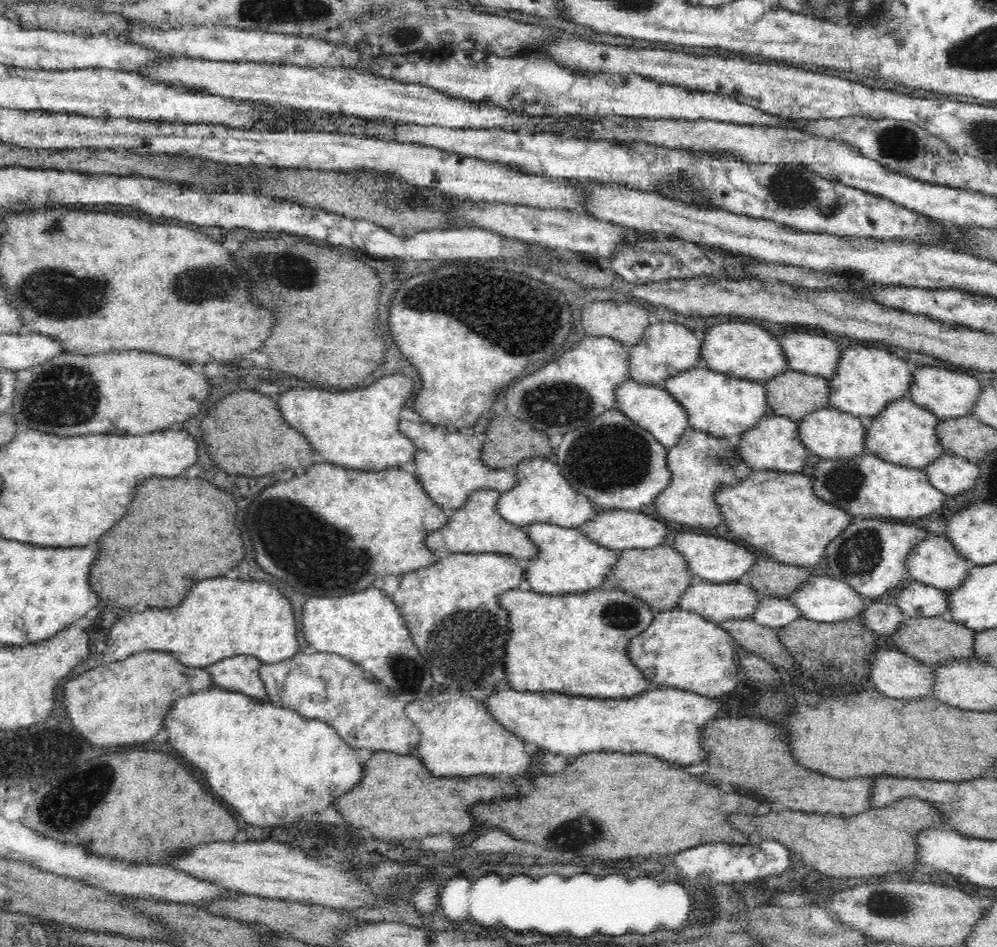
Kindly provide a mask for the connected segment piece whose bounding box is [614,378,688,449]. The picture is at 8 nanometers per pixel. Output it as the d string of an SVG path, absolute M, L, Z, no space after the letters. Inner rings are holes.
M629 378L614 390L616 406L624 416L645 428L654 435L655 440L666 449L673 448L679 441L680 436L688 427L688 417L684 413L684 407L666 391L651 385L640 384Z

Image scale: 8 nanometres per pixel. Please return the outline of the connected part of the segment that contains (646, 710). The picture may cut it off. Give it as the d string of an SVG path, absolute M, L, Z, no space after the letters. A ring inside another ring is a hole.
M502 686L492 691L488 696L486 706L488 712L514 736L522 738L524 742L532 742L544 750L550 750L552 754L562 754L566 758L576 758L580 754L590 752L644 752L652 754L656 758L662 758L666 762L678 762L678 764L694 764L702 762L706 758L704 750L700 748L700 728L716 718L724 706L721 698L708 698L698 694L689 693L672 687L655 686L634 698L576 698L566 696L556 691L552 692L524 692Z

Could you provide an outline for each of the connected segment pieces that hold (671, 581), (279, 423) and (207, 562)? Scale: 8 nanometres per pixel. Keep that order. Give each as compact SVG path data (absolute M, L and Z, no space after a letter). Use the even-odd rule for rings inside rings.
M658 544L652 548L632 548L618 552L616 564L610 568L602 587L620 589L643 600L653 613L660 613L678 607L678 600L696 581L688 571L684 557L672 545Z
M232 392L226 398L222 398L214 410L204 418L202 422L202 434L208 444L210 458L226 472L240 474L240 476L268 476L278 470L296 470L296 468L308 468L312 464L312 448L304 440L300 432L290 428L284 418L280 418L280 412L276 404L268 396L260 396L258 392Z
M152 476L144 480L136 488L126 516L98 542L100 552L90 570L92 590L102 598L108 598L110 606L118 608L128 608L140 602L146 602L150 608L176 606L196 582L222 576L226 570L240 564L244 548L236 526L232 532L234 516L234 498L220 488L214 488L212 478ZM202 522L208 526L200 528ZM174 590L180 594L174 594Z

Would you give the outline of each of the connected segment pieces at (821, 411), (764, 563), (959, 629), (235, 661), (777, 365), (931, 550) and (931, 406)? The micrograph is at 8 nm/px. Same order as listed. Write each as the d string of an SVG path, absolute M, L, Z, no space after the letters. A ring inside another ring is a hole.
M831 406L820 407L812 410L798 422L798 437L802 445L807 449L813 458L829 458L840 460L840 458L854 458L863 453L864 434L866 431L865 421L850 413L840 412Z
M767 557L765 560L757 559L754 562L754 566L752 566L746 574L735 582L747 583L748 586L757 591L758 594L790 597L790 594L792 594L794 590L801 588L805 584L804 582L808 582L811 577L812 574L810 573L810 569L807 567L784 564Z
M932 616L907 618L892 632L892 640L899 650L925 665L932 665L934 669L940 664L952 660L952 658L970 658L974 655L975 631L959 625L950 620L947 616Z
M249 654L230 656L208 665L212 684L220 689L242 693L257 700L266 700L266 689L259 675L261 662Z
M724 322L706 331L706 338L700 344L698 362L707 369L721 374L762 383L783 374L786 367L786 357L778 338L756 324L744 322Z
M926 536L920 544L916 544L908 556L906 556L906 574L908 580L921 582L936 589L952 591L952 588L960 586L964 582L967 568L970 564L960 553L956 552L954 545L948 541L946 536Z
M920 362L913 363L912 374L907 397L918 406L936 415L938 422L948 420L948 418L960 418L971 413L972 406L980 394L981 383L976 376L966 376L966 374L958 374L958 372L936 368L936 366L925 366Z

